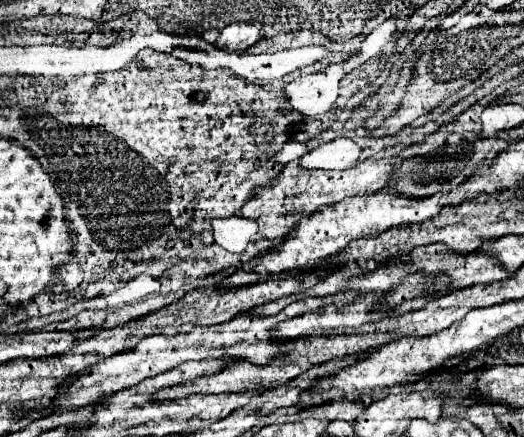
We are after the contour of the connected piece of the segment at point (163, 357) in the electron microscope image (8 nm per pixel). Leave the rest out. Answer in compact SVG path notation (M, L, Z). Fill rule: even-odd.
M353 290L347 292L339 292L333 296L325 296L325 298L305 298L299 302L289 304L285 310L281 310L275 316L259 316L253 310L239 314L237 318L233 318L233 322L223 322L217 326L193 326L191 332L181 332L181 334L173 334L173 336L145 336L135 350L127 350L121 354L115 354L111 358L105 358L101 364L97 364L93 370L83 372L75 382L61 386L59 394L57 394L57 410L73 410L85 404L93 404L97 402L101 396L109 396L113 392L119 392L123 388L135 386L141 380L173 370L179 364L187 362L187 360L207 360L207 358L243 358L249 360L253 364L271 364L275 358L281 358L281 350L291 342L269 342L269 330L273 330L273 326L279 326L283 320L287 318L295 318L297 314L305 314L305 312L317 312L323 310L325 306L333 304L337 306L337 310L345 308L347 304L353 302L353 298L357 298L357 294L353 294ZM61 394L65 394L65 398L61 398Z

